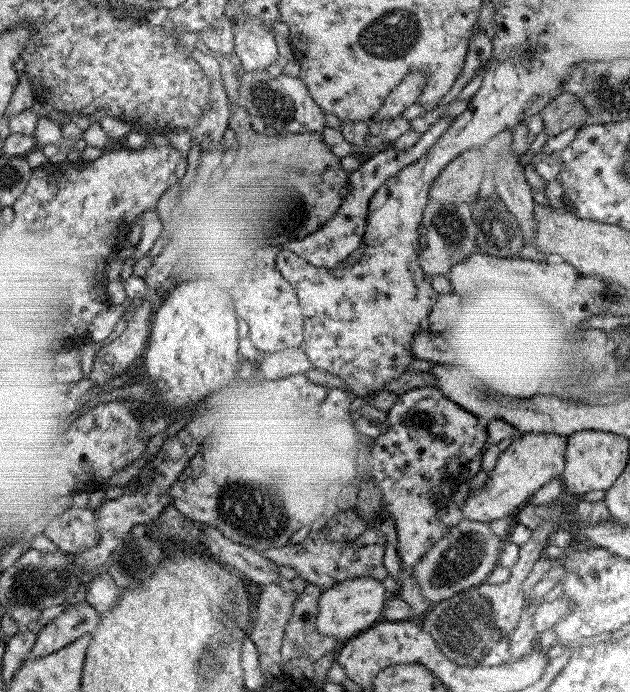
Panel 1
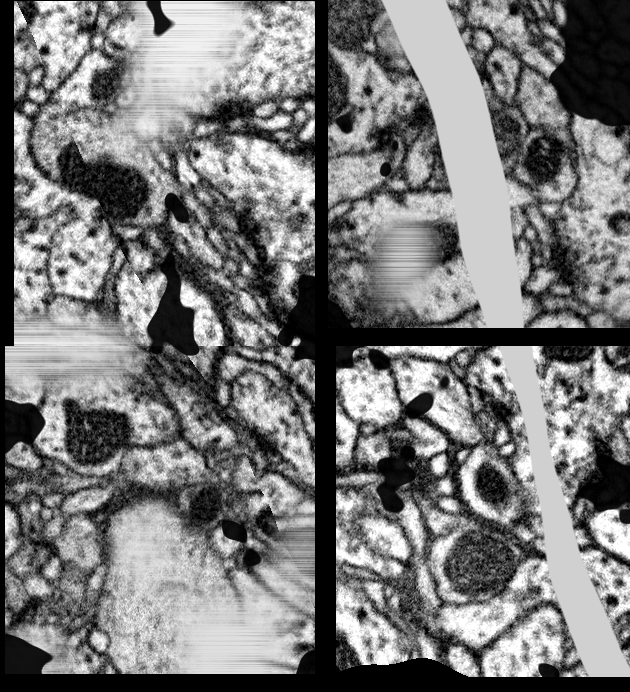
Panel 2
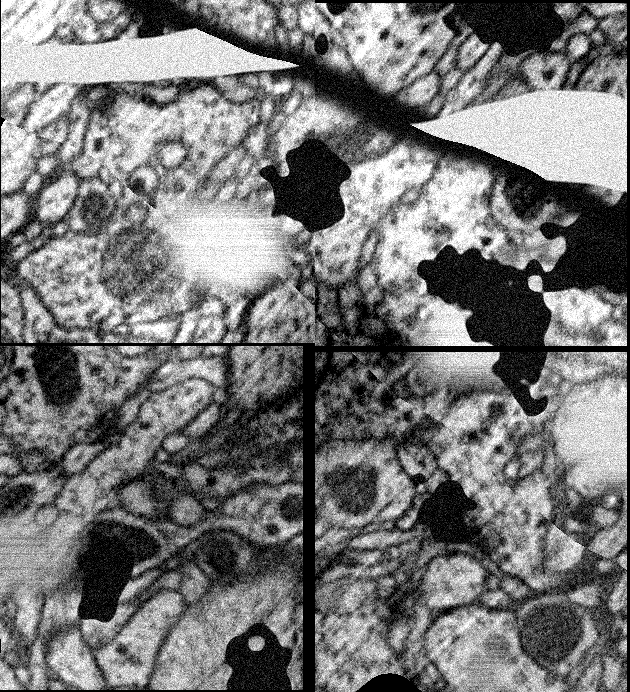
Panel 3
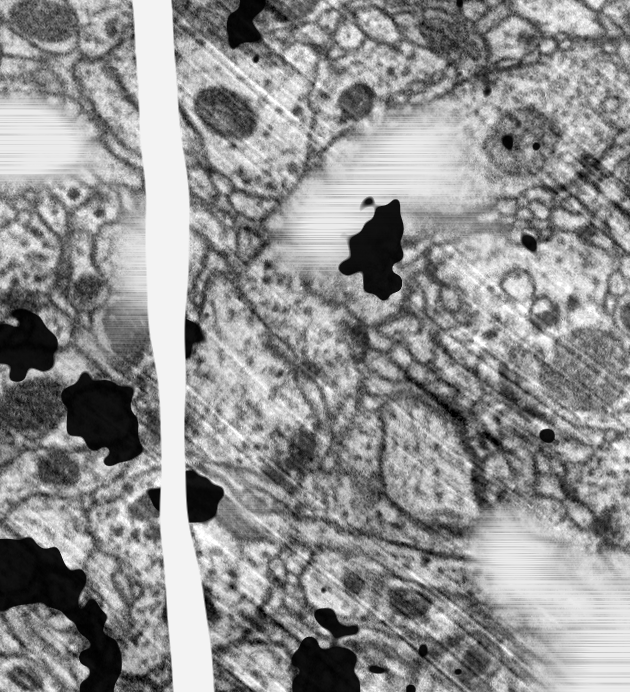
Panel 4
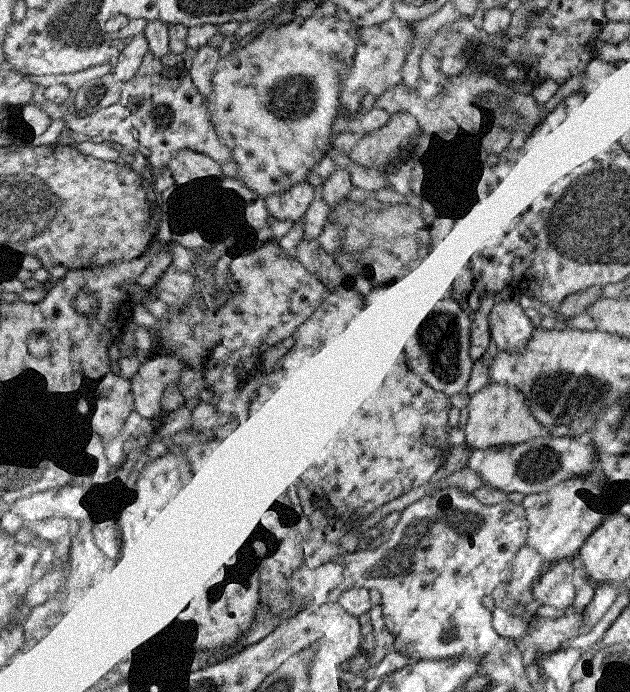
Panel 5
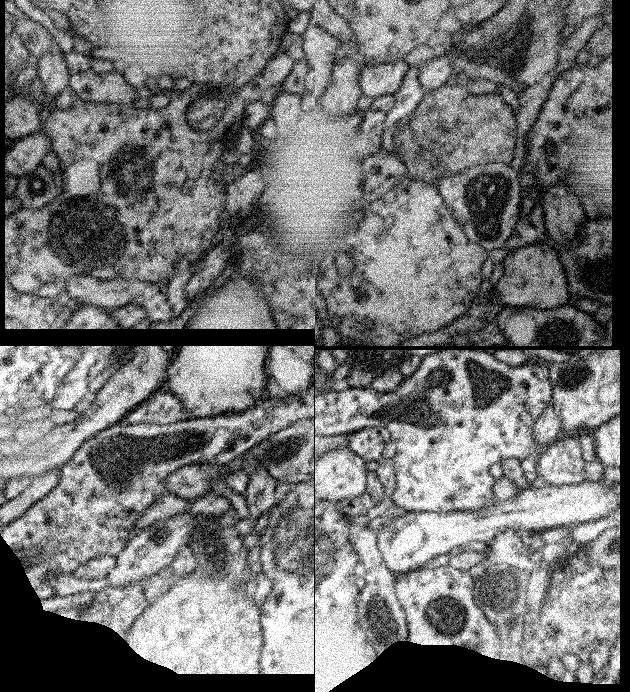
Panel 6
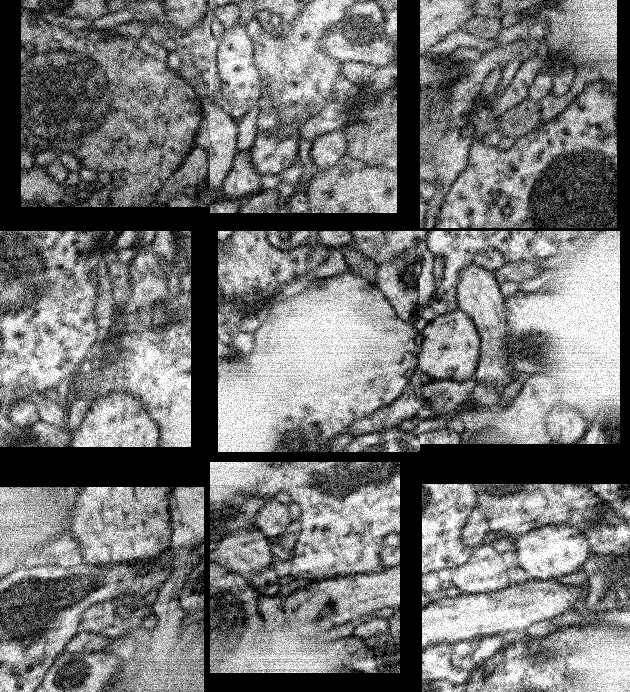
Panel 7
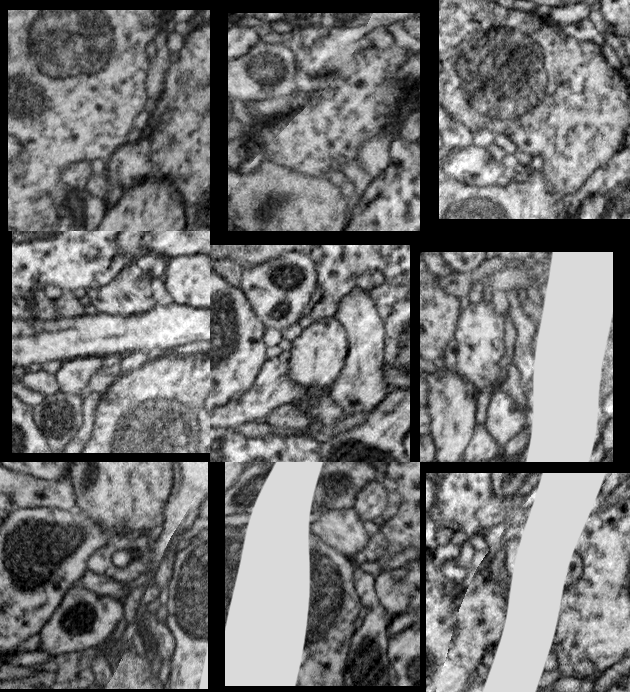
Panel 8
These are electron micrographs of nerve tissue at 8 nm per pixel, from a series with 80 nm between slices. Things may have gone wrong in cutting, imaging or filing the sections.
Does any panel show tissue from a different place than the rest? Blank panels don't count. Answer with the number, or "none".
none

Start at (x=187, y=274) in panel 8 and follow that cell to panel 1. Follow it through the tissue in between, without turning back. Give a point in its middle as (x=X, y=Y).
(x=595, y=460)

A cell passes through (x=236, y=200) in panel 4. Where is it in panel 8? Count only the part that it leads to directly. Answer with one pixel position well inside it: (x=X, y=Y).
(x=505, y=418)

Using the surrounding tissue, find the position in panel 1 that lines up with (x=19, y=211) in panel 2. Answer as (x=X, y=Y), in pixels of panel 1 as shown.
(x=331, y=263)

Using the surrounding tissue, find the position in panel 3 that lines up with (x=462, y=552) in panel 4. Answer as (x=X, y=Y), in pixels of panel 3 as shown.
(x=240, y=448)

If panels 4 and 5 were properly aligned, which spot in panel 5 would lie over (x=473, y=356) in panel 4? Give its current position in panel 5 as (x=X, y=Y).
(x=104, y=413)

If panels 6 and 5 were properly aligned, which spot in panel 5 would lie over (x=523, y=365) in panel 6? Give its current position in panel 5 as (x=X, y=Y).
(x=496, y=501)

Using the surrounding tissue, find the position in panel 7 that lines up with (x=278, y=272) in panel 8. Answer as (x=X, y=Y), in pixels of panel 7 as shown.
(x=411, y=272)

